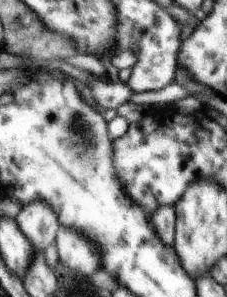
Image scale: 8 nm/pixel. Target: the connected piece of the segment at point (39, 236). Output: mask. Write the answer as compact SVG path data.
M35 200L23 206L16 217L36 250L44 253L57 240L61 222L55 208L45 200Z

